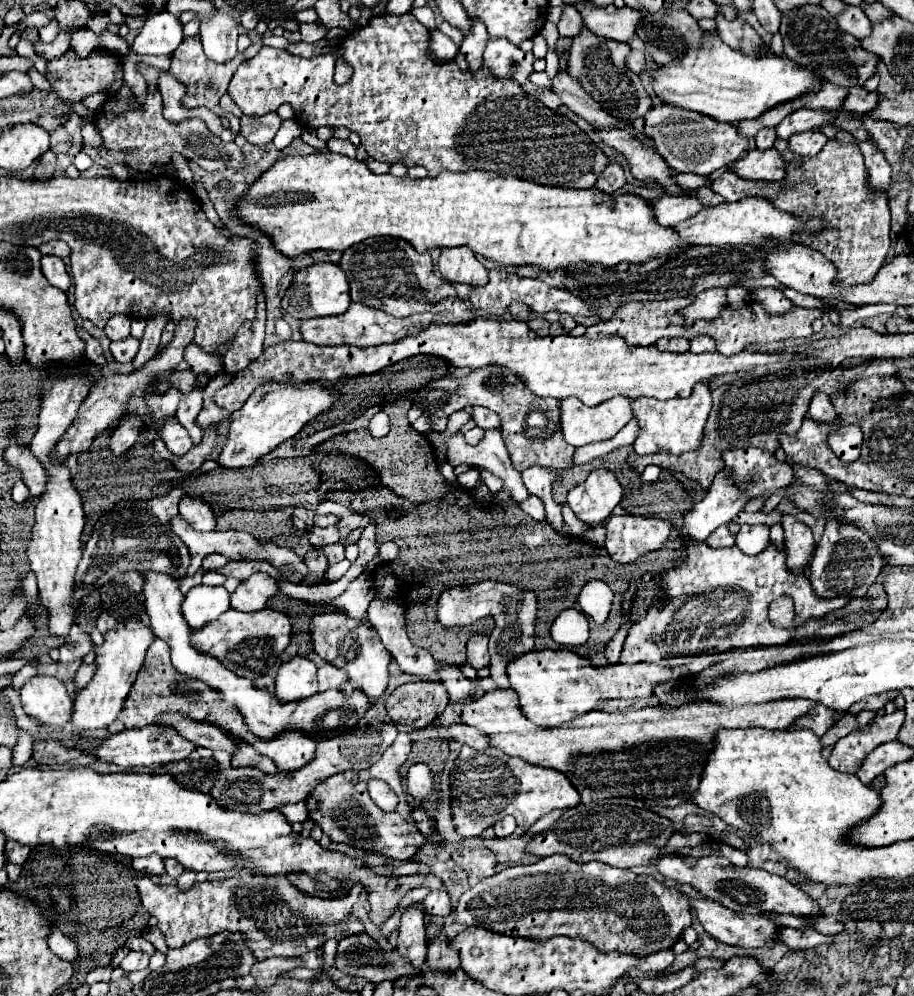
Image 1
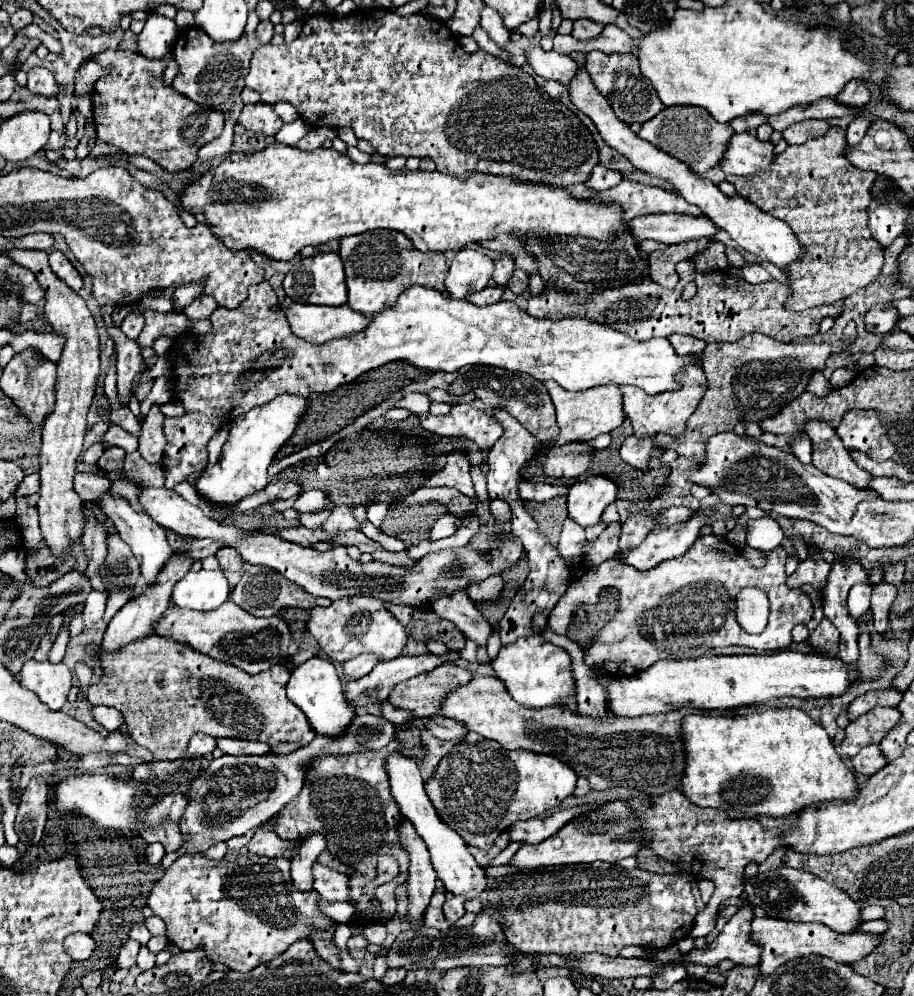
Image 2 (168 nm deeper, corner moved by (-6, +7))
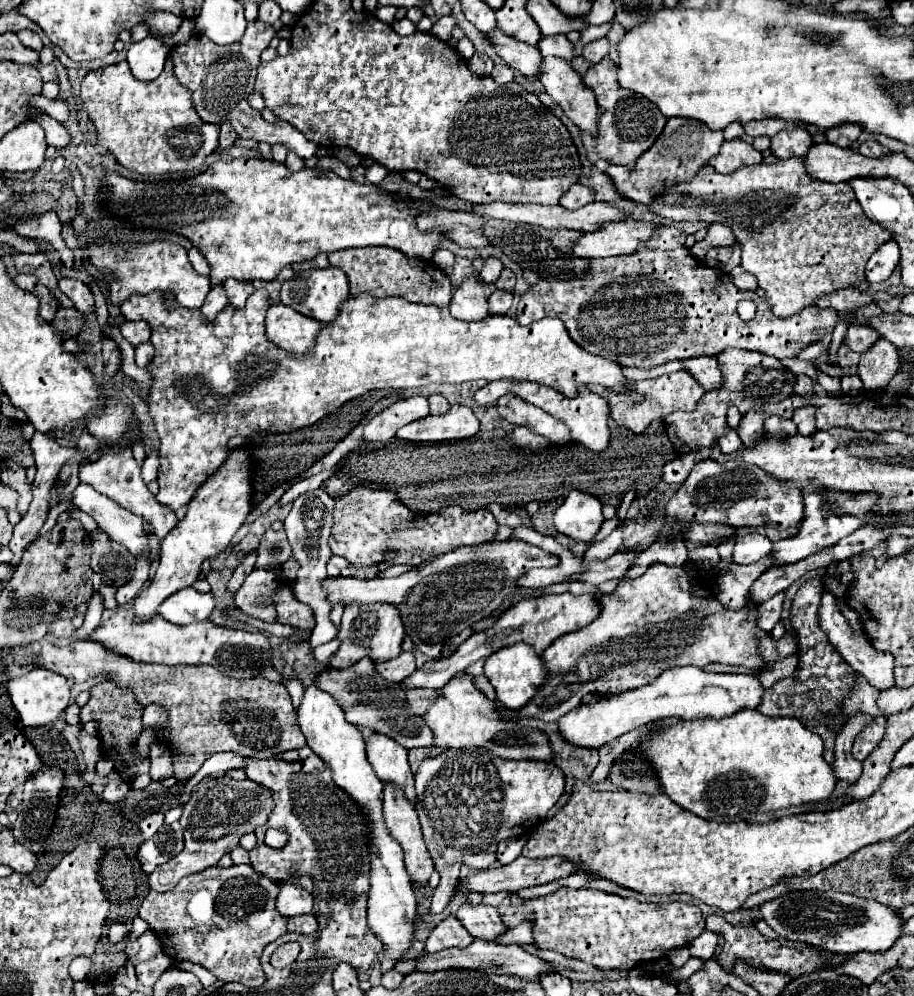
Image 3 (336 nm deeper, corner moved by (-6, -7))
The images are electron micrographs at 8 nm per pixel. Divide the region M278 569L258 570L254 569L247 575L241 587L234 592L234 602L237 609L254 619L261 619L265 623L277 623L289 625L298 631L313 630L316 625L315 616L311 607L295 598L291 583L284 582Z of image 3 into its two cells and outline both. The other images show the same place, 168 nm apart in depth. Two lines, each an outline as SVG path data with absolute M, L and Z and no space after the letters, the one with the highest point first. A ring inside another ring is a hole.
M254 569L250 575L247 575L241 587L234 592L237 609L265 623L277 623L277 610L274 608L273 596L284 583L279 576L278 569Z
M284 582L273 596L277 619L281 624L289 625L298 631L313 630L316 625L311 607L295 598L291 583Z

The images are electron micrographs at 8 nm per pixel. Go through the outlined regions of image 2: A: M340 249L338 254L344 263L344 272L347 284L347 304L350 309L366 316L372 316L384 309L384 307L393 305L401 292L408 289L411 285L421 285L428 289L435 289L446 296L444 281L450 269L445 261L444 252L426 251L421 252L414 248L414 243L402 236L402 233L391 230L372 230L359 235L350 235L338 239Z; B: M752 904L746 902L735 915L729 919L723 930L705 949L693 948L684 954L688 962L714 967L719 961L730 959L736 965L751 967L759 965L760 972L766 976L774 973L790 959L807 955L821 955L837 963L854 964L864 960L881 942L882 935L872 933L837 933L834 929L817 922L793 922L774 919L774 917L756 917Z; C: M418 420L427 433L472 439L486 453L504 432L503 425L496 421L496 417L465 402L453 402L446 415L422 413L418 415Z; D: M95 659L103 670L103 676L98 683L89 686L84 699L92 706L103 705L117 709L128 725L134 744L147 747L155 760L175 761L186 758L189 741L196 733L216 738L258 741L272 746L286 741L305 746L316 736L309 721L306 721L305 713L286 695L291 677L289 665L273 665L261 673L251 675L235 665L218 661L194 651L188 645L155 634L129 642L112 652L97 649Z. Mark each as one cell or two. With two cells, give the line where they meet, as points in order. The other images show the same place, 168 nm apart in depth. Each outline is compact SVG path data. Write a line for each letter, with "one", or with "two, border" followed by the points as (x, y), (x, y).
A: one
B: two, border (755, 917), (751, 921), (751, 936), (759, 943), (761, 948), (759, 965)
C: one
D: one

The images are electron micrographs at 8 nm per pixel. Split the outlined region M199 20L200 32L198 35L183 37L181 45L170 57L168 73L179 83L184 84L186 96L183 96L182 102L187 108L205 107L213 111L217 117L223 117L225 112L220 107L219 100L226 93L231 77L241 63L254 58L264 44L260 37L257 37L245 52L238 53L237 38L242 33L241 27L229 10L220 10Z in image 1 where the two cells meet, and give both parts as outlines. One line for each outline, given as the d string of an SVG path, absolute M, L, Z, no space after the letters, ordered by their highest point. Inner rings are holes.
M220 10L209 17L199 18L200 32L206 58L215 64L224 64L238 54L237 38L241 27L229 10Z
M199 35L183 37L181 45L177 47L177 50L170 57L171 65L168 70L170 76L176 78L179 83L184 84L186 96L183 96L183 104L191 109L198 109L198 107L208 108L217 117L225 116L225 112L220 107L219 100L226 93L231 77L234 76L235 71L237 71L244 60L254 58L263 46L262 40L260 37L257 37L253 39L252 44L245 52L238 53L233 60L229 60L229 62L224 64L215 64L206 58Z

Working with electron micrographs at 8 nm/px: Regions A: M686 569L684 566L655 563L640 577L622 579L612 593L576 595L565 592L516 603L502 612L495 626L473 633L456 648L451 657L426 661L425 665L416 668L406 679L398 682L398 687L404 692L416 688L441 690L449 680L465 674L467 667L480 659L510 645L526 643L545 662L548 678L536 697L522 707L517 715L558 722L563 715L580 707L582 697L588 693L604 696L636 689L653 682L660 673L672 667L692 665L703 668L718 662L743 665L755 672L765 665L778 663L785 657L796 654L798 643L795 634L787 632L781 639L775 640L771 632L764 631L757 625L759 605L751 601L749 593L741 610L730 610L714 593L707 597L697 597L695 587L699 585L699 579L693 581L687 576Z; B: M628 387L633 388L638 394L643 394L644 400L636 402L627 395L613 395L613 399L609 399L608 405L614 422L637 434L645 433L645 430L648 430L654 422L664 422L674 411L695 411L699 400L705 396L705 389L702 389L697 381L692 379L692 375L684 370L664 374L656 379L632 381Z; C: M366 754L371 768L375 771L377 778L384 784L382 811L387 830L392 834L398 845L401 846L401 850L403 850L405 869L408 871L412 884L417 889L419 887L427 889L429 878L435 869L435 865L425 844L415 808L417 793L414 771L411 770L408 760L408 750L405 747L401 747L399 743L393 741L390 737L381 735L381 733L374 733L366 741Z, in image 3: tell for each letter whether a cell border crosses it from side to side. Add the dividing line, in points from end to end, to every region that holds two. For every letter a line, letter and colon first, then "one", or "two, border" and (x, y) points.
A: two, border (594, 594), (593, 597), (599, 608), (597, 616), (587, 624), (559, 636), (540, 656)
B: one
C: two, border (384, 784), (391, 783), (397, 786), (414, 807)

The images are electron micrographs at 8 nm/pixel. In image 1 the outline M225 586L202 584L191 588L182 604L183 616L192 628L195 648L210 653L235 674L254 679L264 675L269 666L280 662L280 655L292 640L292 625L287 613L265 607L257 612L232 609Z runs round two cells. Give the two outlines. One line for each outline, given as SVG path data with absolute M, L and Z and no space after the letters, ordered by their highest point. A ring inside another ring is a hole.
M202 584L191 588L182 604L183 616L188 626L199 630L214 623L224 612L232 609L229 592L225 586Z
M265 607L257 612L244 612L230 609L224 612L214 623L199 630L192 629L192 641L195 648L210 653L223 663L223 667L235 674L254 679L264 675L269 666L280 662L280 655L292 640L292 625L287 613Z

